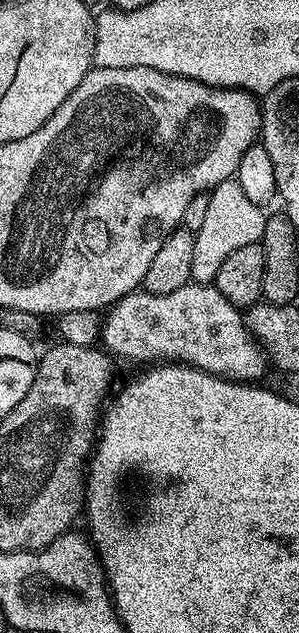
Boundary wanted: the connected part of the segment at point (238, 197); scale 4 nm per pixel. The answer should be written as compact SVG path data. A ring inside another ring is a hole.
M227 178L217 184L207 194L209 209L205 211L205 221L195 236L193 244L193 268L191 269L191 282L195 284L214 283L217 272L221 272L221 264L237 248L245 248L245 244L259 242L265 232L268 215L264 207L253 204L241 184L235 178Z

